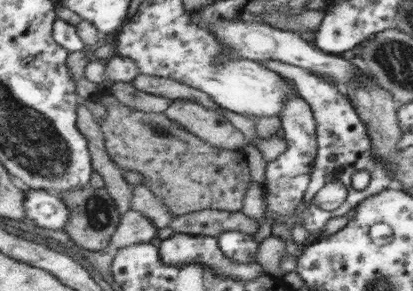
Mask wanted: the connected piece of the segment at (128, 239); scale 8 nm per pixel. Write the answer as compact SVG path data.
M133 210L123 216L113 237L114 246L121 249L138 243L156 242L160 227L149 217Z

